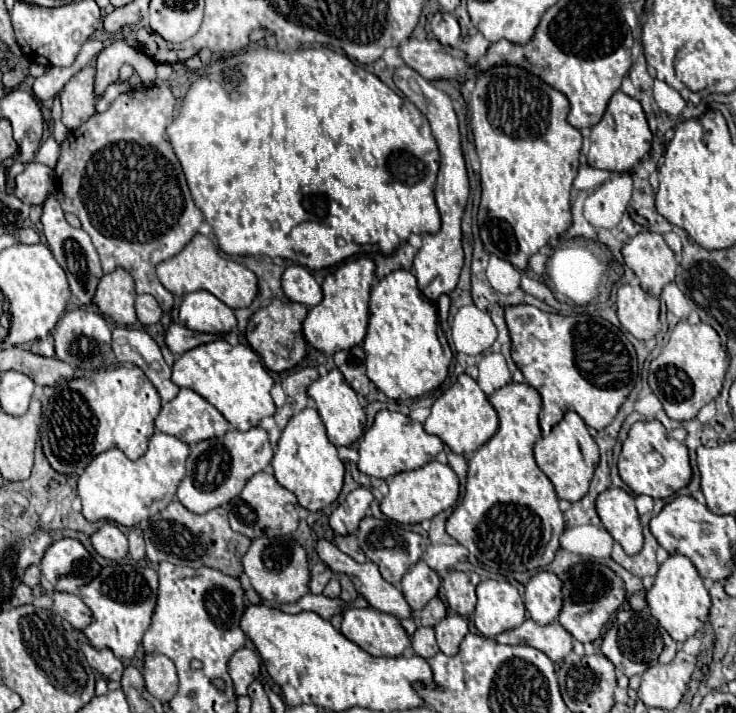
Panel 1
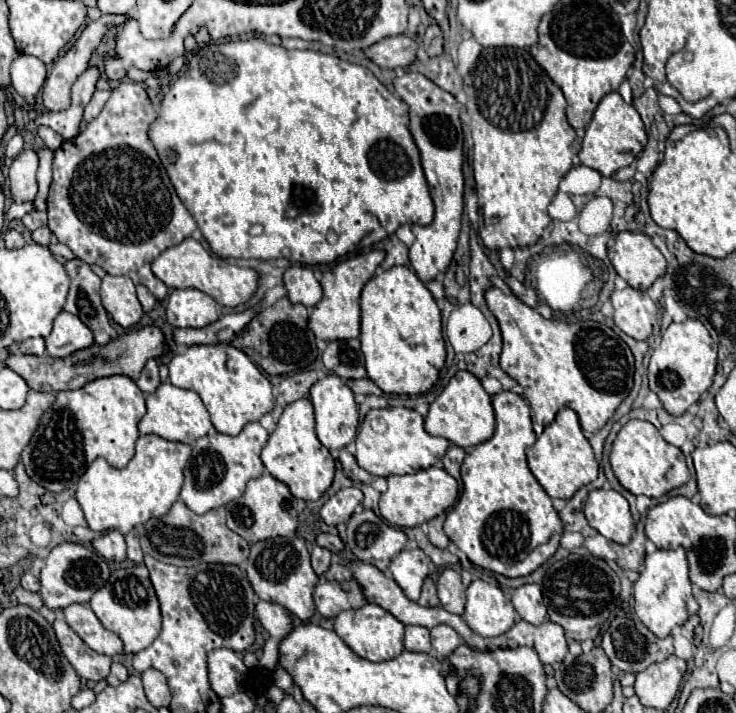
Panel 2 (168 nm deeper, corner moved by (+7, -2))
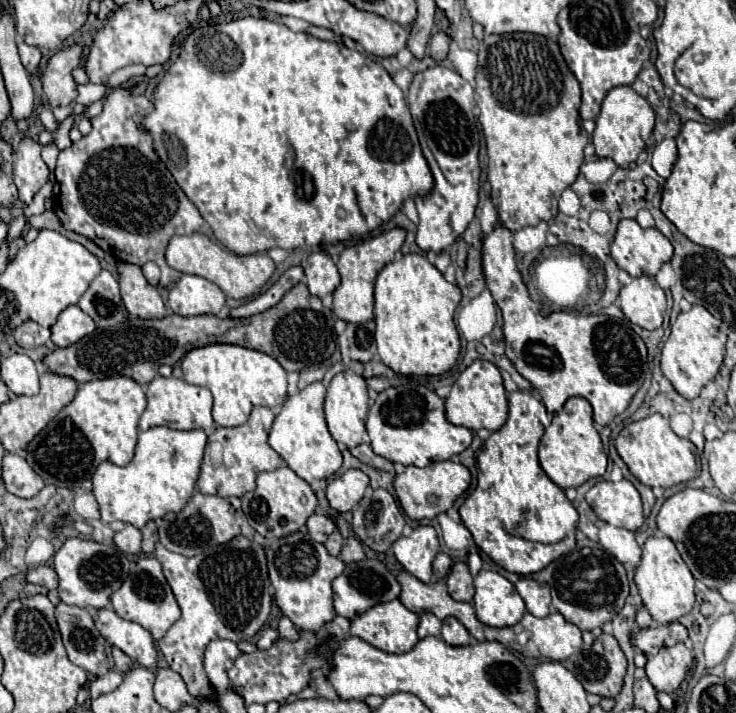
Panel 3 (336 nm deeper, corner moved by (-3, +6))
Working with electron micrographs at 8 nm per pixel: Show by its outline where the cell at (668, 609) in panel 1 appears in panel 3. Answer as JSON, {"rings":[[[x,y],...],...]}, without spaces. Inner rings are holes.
{"rings":[[[668,537],[646,539],[646,543],[642,545],[642,561],[634,573],[634,583],[640,591],[644,607],[648,609],[652,619],[662,625],[680,619],[682,615],[690,613],[690,609],[694,607],[694,599],[696,599],[694,583],[696,581],[692,573],[688,571],[686,563],[682,561],[682,557],[678,555],[674,543]]]}

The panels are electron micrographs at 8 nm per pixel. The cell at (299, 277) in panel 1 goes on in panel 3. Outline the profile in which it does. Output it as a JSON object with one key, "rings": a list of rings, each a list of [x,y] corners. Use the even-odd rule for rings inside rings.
{"rings":[[[324,251],[310,253],[304,261],[304,283],[312,295],[318,295],[325,307],[331,308],[333,291],[340,285],[340,273],[332,257]]]}

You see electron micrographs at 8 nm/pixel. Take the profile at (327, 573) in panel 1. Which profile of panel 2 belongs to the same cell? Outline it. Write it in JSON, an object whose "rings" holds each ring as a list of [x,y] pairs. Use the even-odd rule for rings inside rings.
{"rings":[[[314,545],[314,549],[312,549],[312,567],[314,567],[314,573],[318,577],[322,577],[328,571],[330,559],[332,559],[332,553],[328,549]]]}

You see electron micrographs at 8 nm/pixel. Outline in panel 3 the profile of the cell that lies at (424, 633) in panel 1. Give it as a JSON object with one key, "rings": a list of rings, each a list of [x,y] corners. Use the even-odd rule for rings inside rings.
{"rings":[[[422,613],[420,615],[420,625],[418,625],[418,637],[424,639],[428,635],[434,635],[434,637],[440,637],[440,627],[442,627],[442,621],[432,615],[432,613]]]}

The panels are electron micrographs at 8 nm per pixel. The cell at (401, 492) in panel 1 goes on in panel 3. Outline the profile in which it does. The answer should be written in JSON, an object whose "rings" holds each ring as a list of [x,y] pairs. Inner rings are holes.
{"rings":[[[440,461],[440,463],[432,463],[428,467],[406,467],[404,473],[396,475],[394,479],[394,489],[398,493],[400,505],[404,509],[404,513],[416,521],[420,519],[432,519],[438,513],[448,511],[454,501],[468,489],[470,485],[470,471],[458,463],[458,461]]]}

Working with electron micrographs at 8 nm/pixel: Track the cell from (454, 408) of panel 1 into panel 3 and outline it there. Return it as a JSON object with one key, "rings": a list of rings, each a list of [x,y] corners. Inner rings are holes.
{"rings":[[[478,359],[470,367],[466,367],[446,399],[446,417],[450,423],[468,427],[472,431],[500,429],[508,417],[508,397],[506,397],[504,385],[502,385],[500,369],[484,359]]]}

